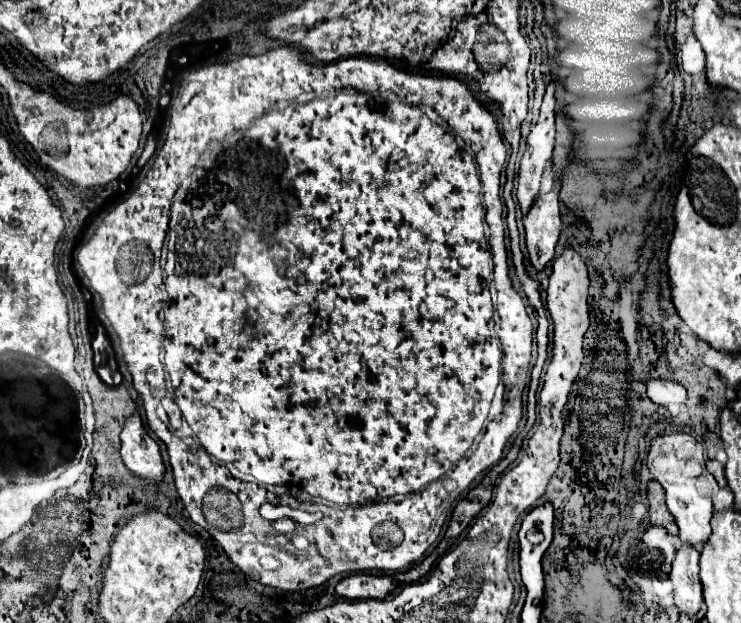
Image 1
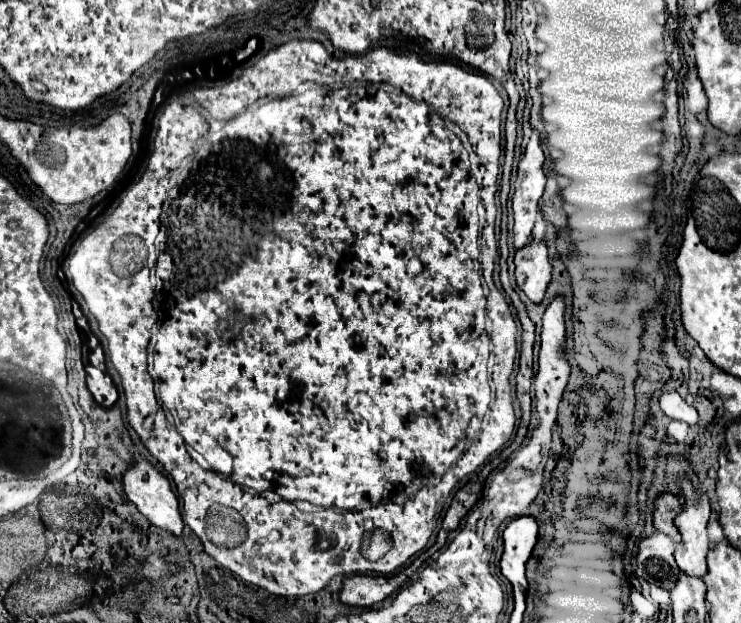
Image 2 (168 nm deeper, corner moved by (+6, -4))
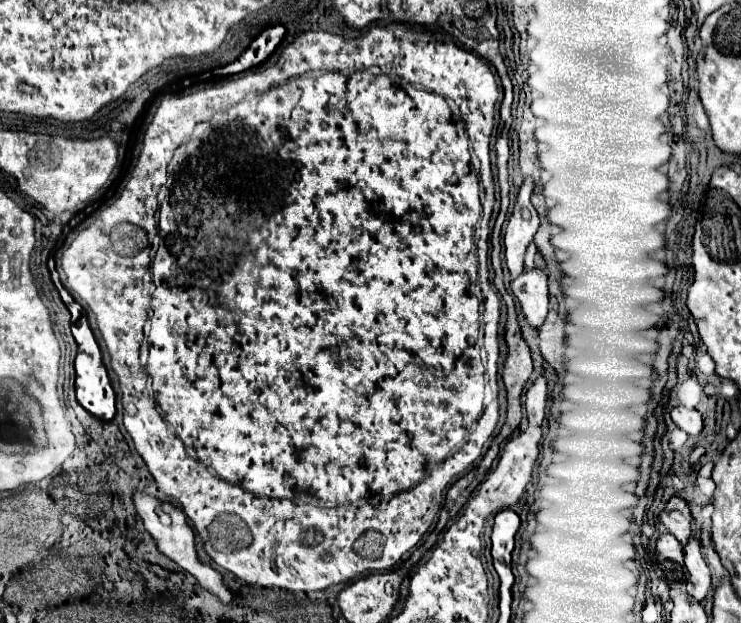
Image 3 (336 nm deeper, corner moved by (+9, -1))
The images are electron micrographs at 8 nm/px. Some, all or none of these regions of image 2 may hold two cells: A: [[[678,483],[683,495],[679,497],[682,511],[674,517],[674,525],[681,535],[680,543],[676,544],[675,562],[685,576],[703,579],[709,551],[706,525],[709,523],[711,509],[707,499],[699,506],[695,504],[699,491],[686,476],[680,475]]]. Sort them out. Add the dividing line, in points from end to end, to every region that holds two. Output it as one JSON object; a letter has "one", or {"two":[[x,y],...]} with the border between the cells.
{"A":"one"}

